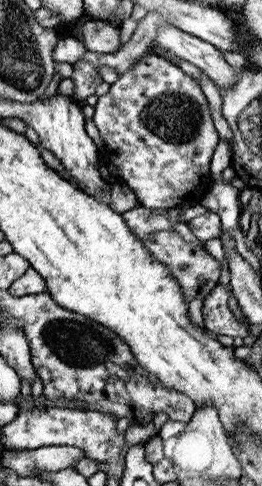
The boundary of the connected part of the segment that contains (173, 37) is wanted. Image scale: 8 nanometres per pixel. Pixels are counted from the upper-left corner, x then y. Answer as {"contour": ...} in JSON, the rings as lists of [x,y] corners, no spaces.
{"contour":[[[171,25],[163,27],[163,31],[159,31],[157,35],[159,35],[155,41],[157,47],[161,47],[161,49],[165,47],[179,59],[185,59],[187,63],[201,69],[205,75],[209,75],[209,79],[213,79],[217,83],[219,89],[233,85],[237,81],[235,69],[225,63],[225,59],[221,57],[221,53],[215,47],[201,41],[199,37],[179,31]]]}

